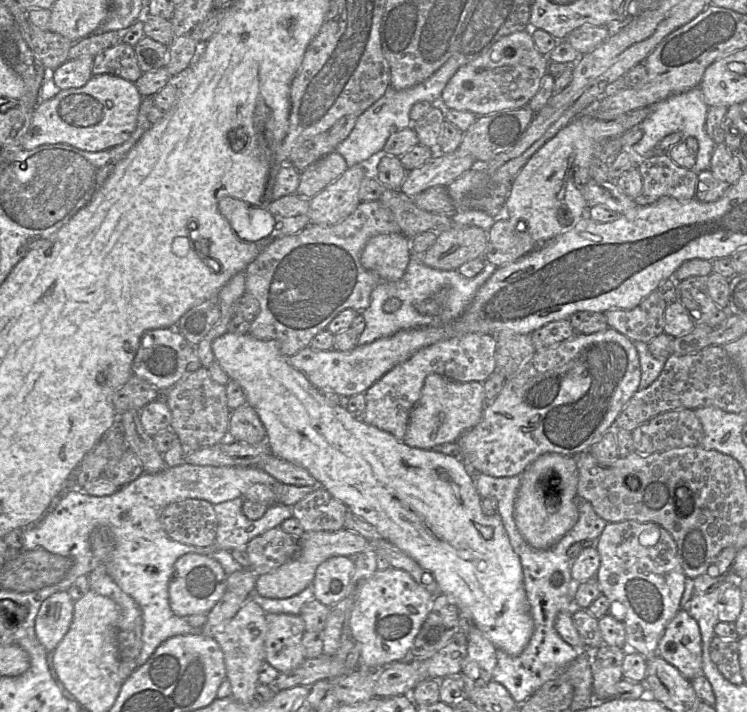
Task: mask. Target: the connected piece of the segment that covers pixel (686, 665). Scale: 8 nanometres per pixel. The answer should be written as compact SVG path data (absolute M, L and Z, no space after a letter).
M680 609L668 623L657 650L689 681L704 676L699 625L685 609Z

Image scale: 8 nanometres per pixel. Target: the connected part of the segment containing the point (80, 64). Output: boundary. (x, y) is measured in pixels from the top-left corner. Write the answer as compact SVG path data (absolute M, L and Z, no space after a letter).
M82 56L77 59L67 60L50 73L50 77L60 90L80 88L92 76L93 57Z

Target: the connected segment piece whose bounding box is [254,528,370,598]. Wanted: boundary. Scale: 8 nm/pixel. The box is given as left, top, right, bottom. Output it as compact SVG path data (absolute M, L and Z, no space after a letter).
M342 528L337 531L304 531L300 536L297 556L272 571L257 577L254 591L267 598L288 598L308 587L320 563L332 556L355 556L370 548L370 542L357 532Z

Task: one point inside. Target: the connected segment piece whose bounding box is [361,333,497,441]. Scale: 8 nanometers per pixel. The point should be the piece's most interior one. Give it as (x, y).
(471, 357)

